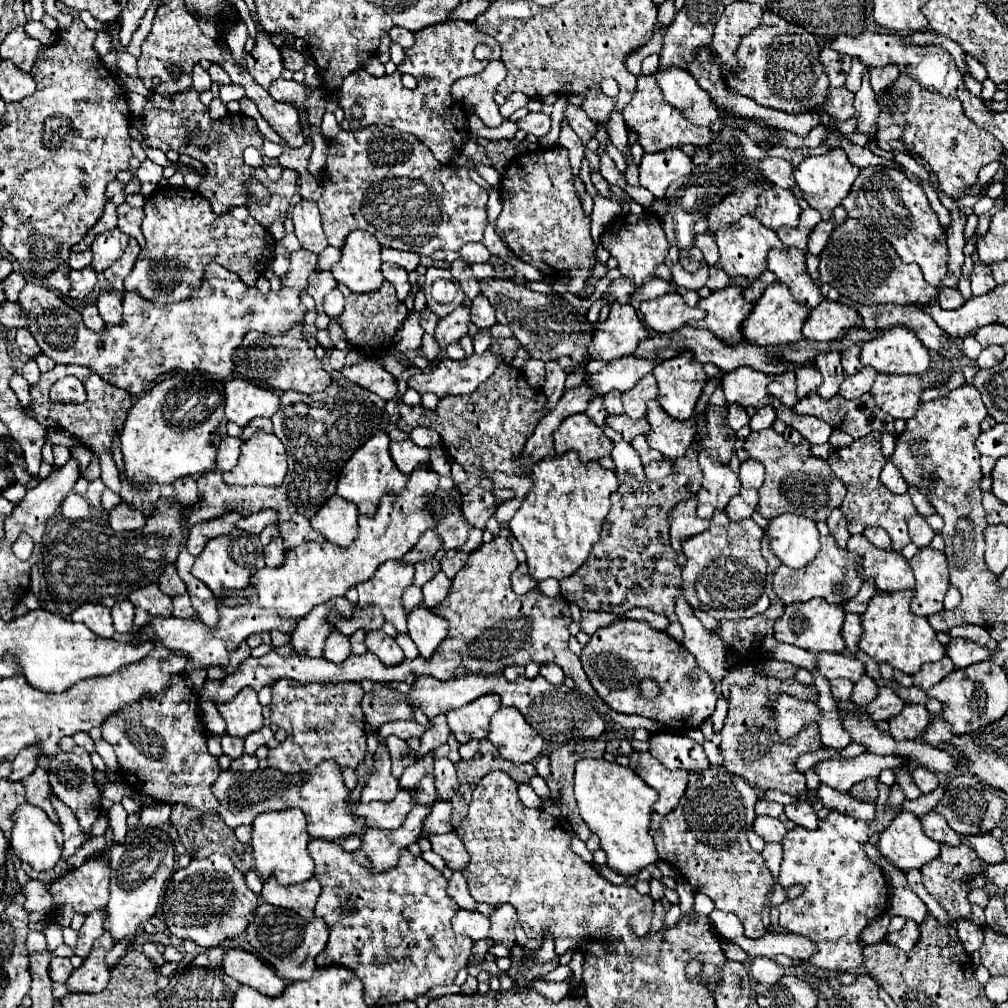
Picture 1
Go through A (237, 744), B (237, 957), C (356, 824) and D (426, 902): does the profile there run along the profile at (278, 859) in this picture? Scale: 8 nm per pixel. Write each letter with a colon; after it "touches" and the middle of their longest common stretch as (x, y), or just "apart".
A: apart
B: apart
C: touches (284, 809)
D: touches (311, 857)

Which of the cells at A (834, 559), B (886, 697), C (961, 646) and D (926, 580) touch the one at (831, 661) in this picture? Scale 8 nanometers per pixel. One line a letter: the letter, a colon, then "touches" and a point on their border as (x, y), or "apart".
A: apart
B: apart
C: apart
D: apart

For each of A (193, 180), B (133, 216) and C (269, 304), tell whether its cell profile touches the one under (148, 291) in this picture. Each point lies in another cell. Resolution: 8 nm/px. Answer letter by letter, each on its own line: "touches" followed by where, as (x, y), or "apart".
A: touches (190, 189)
B: touches (141, 229)
C: touches (195, 288)

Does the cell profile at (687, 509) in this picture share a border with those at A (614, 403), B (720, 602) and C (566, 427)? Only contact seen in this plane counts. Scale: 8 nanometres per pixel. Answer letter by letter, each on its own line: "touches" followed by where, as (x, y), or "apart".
A: apart
B: touches (694, 535)
C: apart

